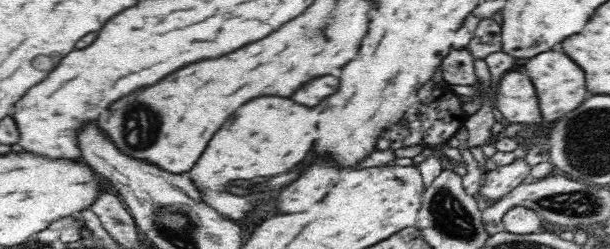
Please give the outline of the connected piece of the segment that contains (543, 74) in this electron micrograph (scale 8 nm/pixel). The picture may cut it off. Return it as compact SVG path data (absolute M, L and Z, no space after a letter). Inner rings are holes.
M547 51L547 53L535 55L535 59L529 59L525 63L525 73L537 89L541 123L549 123L563 117L565 113L577 109L585 99L591 97L591 93L585 89L583 69L579 65L575 65L565 53Z

